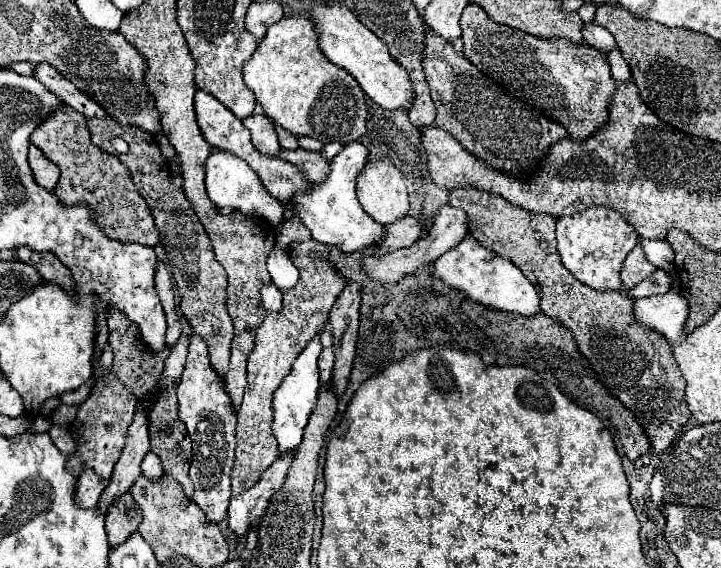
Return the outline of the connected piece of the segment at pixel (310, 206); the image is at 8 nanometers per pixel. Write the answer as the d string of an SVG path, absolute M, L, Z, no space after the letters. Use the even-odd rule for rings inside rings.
M352 141L342 147L342 151L330 161L328 177L314 187L300 191L290 201L290 211L296 215L312 233L312 237L324 245L332 245L340 251L366 249L382 239L384 227L376 223L358 203L356 197L356 177L364 169L368 159L368 149L360 141Z

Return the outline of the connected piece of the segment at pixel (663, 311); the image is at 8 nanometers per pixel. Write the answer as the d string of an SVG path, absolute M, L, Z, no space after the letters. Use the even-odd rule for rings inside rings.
M668 291L664 295L634 299L634 313L640 323L656 329L674 345L688 317L688 301L680 291Z

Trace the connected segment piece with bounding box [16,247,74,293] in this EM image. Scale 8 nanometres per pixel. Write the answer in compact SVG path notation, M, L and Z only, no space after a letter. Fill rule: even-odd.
M20 247L20 249L16 249L16 257L20 261L36 267L44 281L54 281L60 287L64 287L68 293L72 291L74 279L70 275L70 271L64 269L64 265L52 253L38 253L38 251L32 251L28 247Z

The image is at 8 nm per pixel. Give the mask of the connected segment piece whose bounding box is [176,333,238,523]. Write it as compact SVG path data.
M192 335L188 357L182 373L182 381L178 385L178 415L186 425L186 431L192 439L192 465L190 477L196 485L192 501L208 515L210 523L220 523L226 519L228 503L230 503L230 473L234 465L234 449L236 449L236 411L232 409L232 401L224 389L224 379L212 371L208 359L208 347L200 335Z

